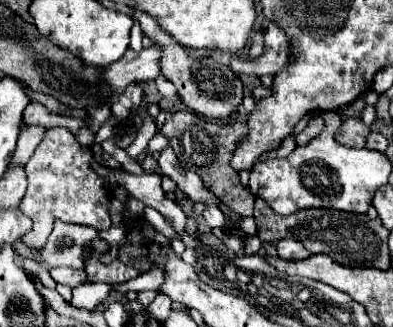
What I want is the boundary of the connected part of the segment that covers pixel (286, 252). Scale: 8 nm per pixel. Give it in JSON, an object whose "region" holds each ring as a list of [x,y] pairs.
{"region":[[[282,239],[276,245],[278,255],[282,259],[306,259],[310,253],[304,249],[304,245],[300,245],[300,241],[292,241],[292,239]]]}

